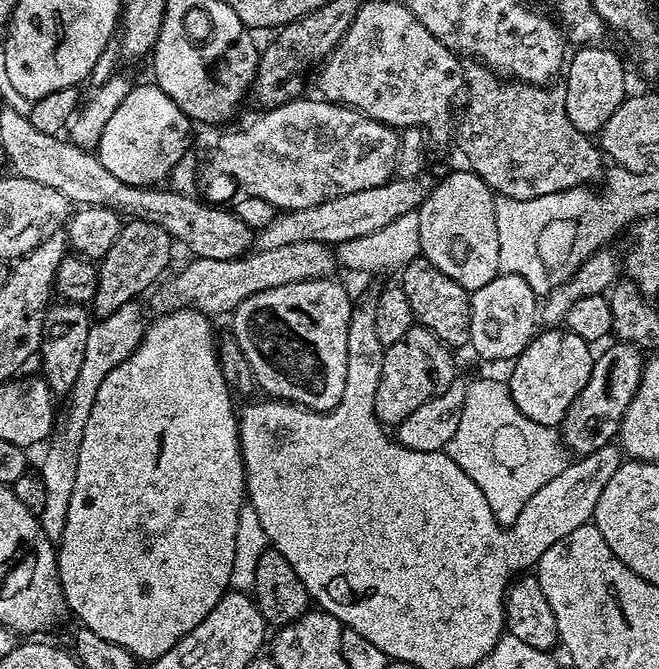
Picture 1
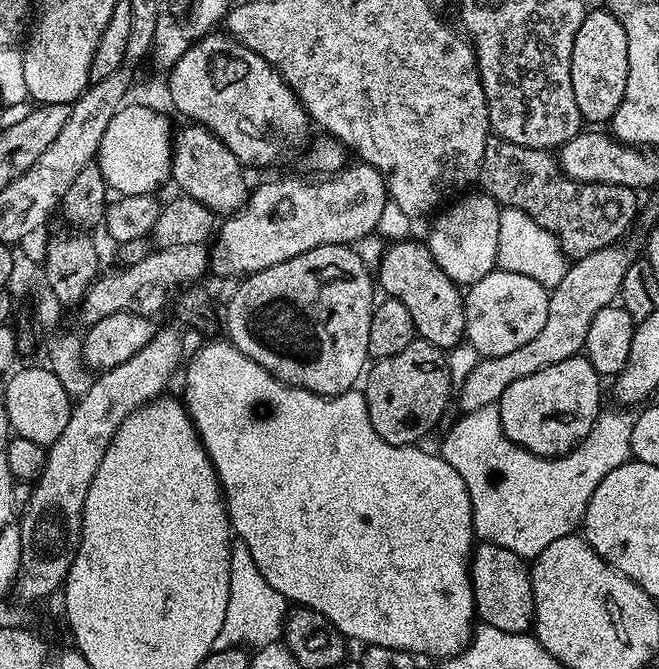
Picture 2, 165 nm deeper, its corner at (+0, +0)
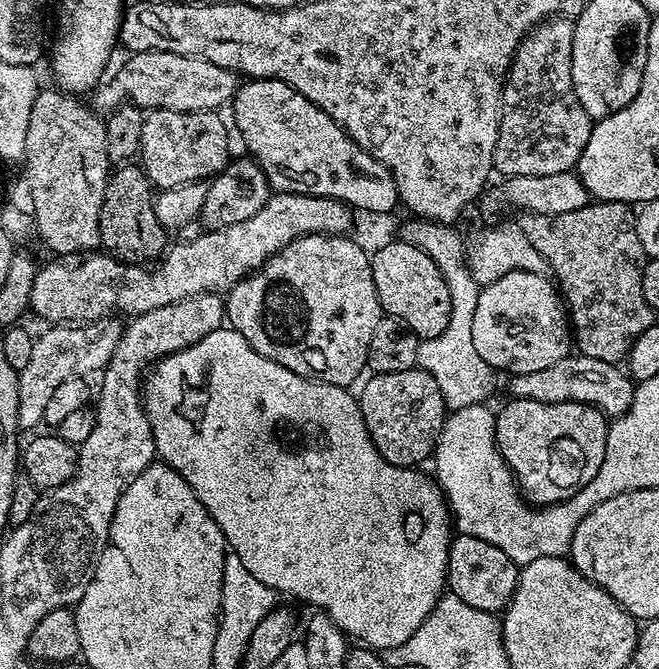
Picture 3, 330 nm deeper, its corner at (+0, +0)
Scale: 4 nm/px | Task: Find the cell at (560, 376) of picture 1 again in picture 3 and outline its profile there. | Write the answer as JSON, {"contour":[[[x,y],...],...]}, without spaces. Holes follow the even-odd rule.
{"contour":[[[517,398],[509,401],[504,409],[496,412],[496,445],[513,474],[521,497],[532,506],[551,506],[567,501],[581,481],[598,474],[606,454],[609,417],[594,405],[578,401],[553,404]]]}

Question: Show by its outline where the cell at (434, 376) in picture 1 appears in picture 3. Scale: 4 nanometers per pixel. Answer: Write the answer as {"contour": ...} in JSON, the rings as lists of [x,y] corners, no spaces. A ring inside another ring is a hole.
{"contour":[[[419,366],[397,372],[377,372],[369,377],[368,381],[363,381],[364,389],[358,392],[358,403],[376,452],[385,462],[399,468],[420,466],[427,456],[429,459],[433,455],[436,439],[440,437],[446,419],[446,405],[442,398],[442,390],[438,390],[438,382],[434,382],[432,375]]]}

